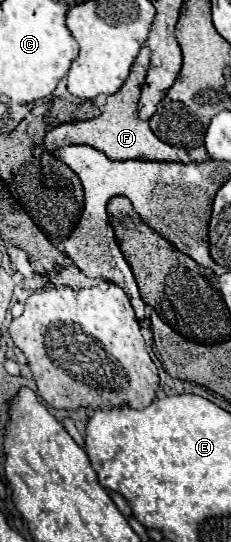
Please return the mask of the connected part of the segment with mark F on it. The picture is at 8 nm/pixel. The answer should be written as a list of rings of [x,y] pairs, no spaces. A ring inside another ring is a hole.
[[[144,45],[132,65],[132,71],[126,79],[126,83],[120,87],[120,91],[116,91],[114,95],[110,95],[106,99],[106,105],[102,109],[102,113],[90,121],[72,121],[72,123],[62,123],[58,127],[54,127],[52,131],[46,133],[44,143],[48,151],[54,151],[58,147],[66,147],[66,145],[90,145],[98,151],[102,151],[108,159],[112,161],[126,161],[126,159],[148,159],[148,161],[180,161],[180,163],[198,163],[198,161],[206,161],[208,153],[206,147],[198,147],[198,149],[182,149],[182,147],[172,147],[162,143],[150,129],[148,121],[142,121],[138,117],[138,97],[140,97],[140,87],[144,85],[144,77],[150,65],[150,49]]]

